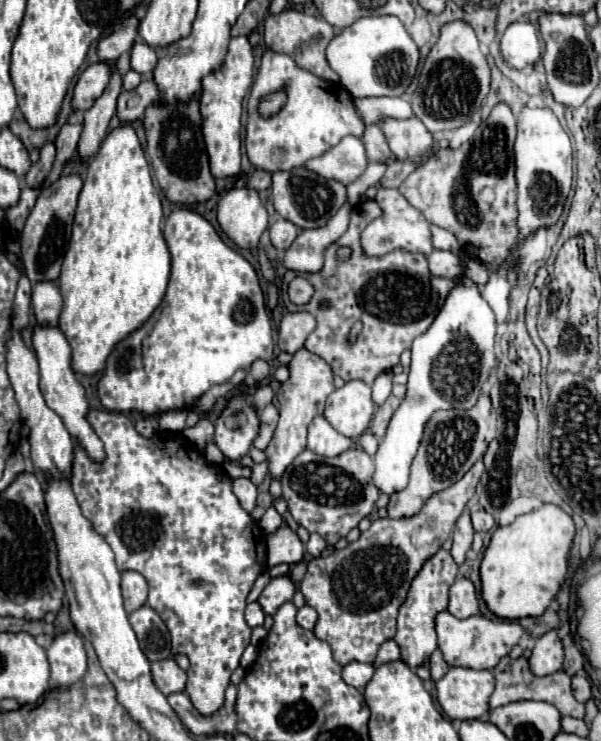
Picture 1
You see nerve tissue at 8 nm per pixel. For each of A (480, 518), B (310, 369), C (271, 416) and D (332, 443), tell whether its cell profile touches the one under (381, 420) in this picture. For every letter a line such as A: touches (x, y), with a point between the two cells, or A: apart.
A: apart
B: apart
C: apart
D: apart

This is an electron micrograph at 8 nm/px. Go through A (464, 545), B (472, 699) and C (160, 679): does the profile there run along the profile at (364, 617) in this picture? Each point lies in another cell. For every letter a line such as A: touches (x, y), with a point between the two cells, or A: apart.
A: touches (455, 522)
B: apart
C: apart

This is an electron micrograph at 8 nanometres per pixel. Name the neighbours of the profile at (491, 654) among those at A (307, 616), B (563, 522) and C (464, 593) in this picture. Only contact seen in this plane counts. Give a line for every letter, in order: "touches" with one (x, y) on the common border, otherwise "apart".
A: apart
B: touches (509, 619)
C: touches (460, 617)

